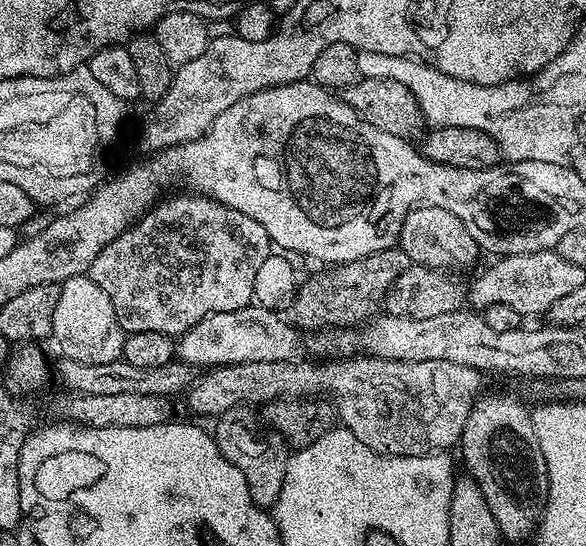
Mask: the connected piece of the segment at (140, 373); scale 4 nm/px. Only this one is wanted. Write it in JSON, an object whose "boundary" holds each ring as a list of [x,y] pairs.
{"boundary":[[[60,358],[57,364],[55,361],[54,372],[60,375],[61,382],[68,387],[65,389],[72,394],[154,394],[169,398],[176,398],[179,392],[180,395],[187,393],[194,381],[202,375],[201,369],[179,358],[172,359],[166,366],[150,366],[150,370],[142,366],[130,366],[130,362],[122,358],[101,364],[83,364],[77,360]]]}

